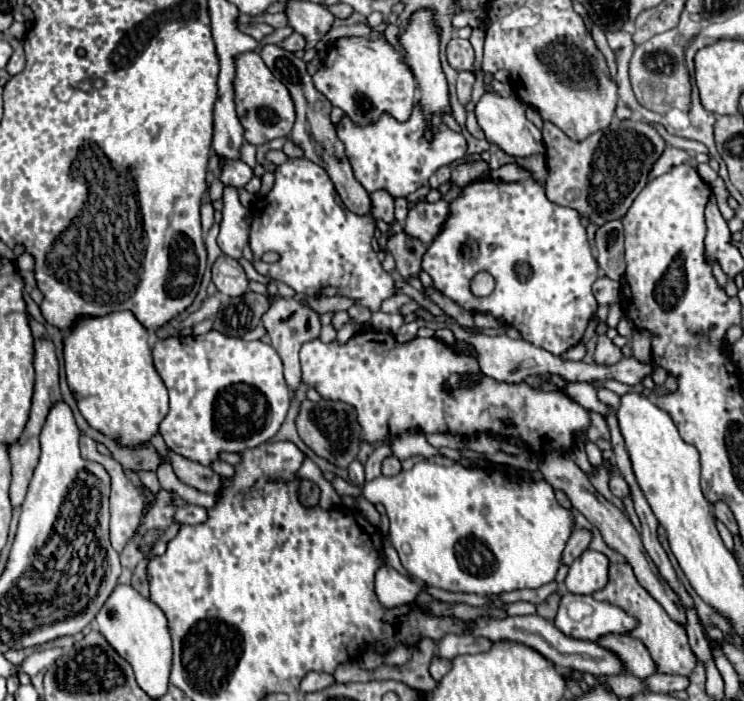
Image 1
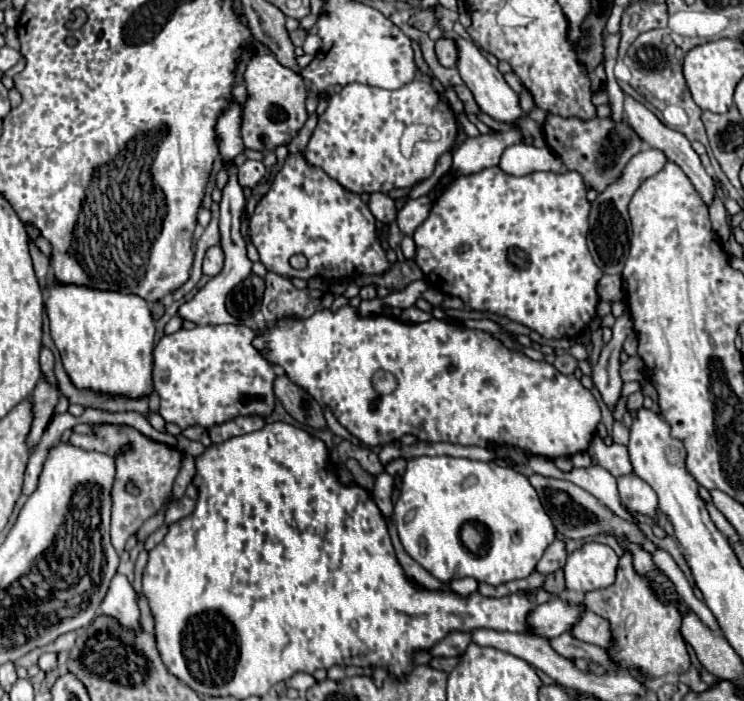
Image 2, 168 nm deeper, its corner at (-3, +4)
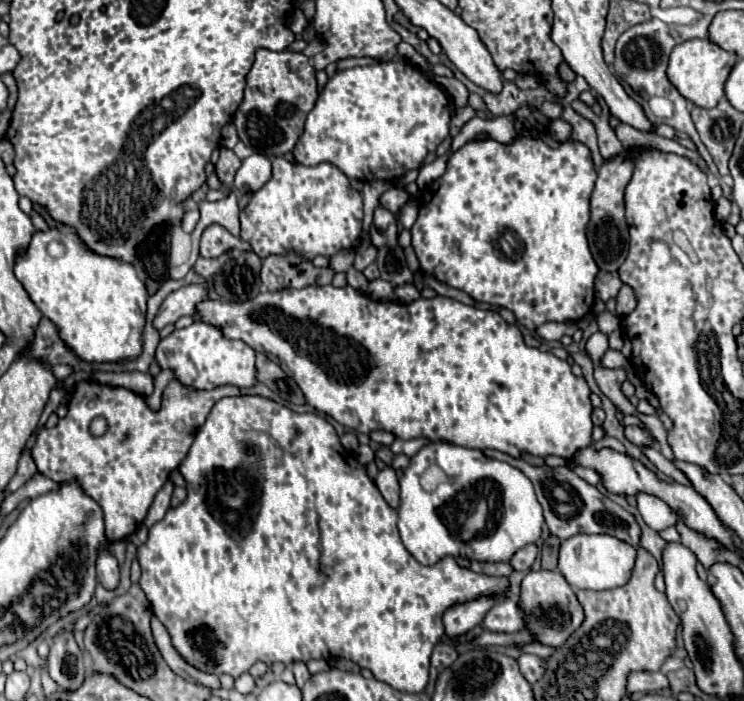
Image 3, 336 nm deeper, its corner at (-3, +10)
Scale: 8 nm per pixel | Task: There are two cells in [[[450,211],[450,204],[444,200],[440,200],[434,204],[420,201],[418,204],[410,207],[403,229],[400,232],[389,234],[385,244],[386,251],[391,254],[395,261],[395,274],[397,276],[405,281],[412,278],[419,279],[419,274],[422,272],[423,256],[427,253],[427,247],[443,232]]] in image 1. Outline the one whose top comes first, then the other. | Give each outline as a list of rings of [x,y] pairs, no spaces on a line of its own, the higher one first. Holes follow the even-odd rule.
[[[440,200],[434,204],[420,201],[410,207],[403,229],[428,247],[443,232],[450,211],[447,201]]]
[[[402,229],[400,232],[393,232],[387,236],[385,248],[395,261],[397,276],[405,281],[412,278],[419,279],[423,256],[427,253],[425,243],[420,242],[419,238],[410,236],[405,229]]]

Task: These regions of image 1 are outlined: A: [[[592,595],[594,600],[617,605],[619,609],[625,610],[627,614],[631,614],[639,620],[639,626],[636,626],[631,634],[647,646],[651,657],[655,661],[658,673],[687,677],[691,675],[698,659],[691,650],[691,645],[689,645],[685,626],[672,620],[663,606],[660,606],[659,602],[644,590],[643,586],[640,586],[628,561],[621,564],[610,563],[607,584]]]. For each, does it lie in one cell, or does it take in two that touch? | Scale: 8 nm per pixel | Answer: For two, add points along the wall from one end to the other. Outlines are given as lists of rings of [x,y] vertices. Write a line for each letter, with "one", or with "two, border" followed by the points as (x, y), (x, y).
A: one

